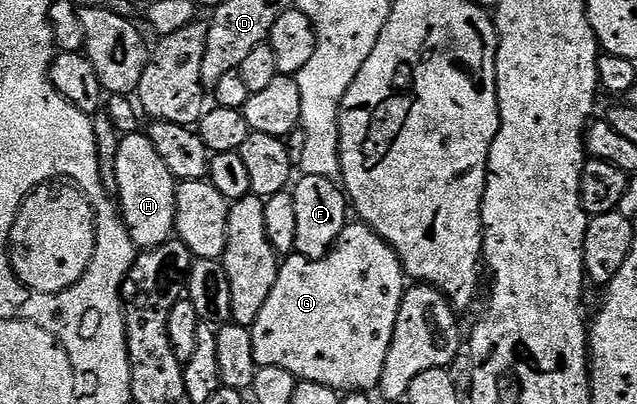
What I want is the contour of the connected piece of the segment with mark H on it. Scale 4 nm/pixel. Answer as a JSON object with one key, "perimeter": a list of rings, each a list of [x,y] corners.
{"perimeter":[[[144,132],[126,133],[117,141],[116,200],[119,202],[121,217],[127,231],[138,250],[144,251],[159,247],[174,236],[175,199],[177,198],[177,178],[167,171],[167,163],[159,155],[153,140]]]}

